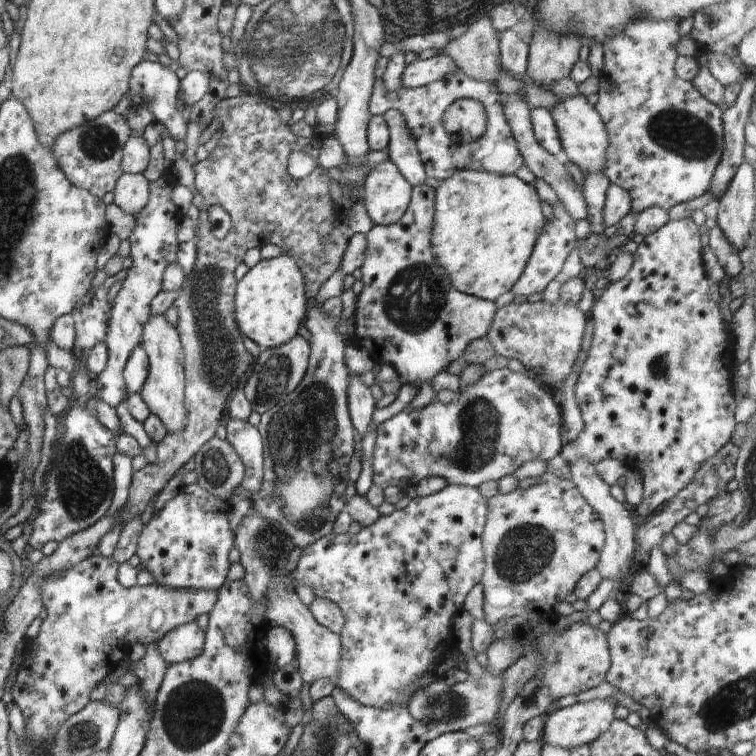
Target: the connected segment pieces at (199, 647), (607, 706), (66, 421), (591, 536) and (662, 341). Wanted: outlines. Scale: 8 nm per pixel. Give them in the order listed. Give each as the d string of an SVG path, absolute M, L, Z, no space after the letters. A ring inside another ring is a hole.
M197 621L182 624L158 642L158 652L168 665L193 660L204 650L205 634Z
M598 699L551 711L544 722L542 742L562 748L590 745L609 730L615 720L616 707L617 704L607 699Z
M74 400L69 408L59 416L59 433L52 444L52 456L48 470L45 472L44 489L38 503L38 512L32 526L32 534L28 543L33 549L41 550L50 541L60 543L64 538L77 534L92 527L108 512L114 498L114 466L113 457L117 452L117 438L108 431L98 420L95 414L90 414L88 408L81 407Z
M547 474L538 477L536 484L528 489L516 489L508 494L496 494L487 500L487 518L482 534L482 547L484 552L484 570L480 580L484 594L484 619L494 630L495 639L504 638L506 634L515 633L517 628L530 624L531 628L536 627L539 623L546 622L550 612L554 610L554 606L561 601L564 601L566 596L574 591L578 580L582 578L586 572L590 572L598 566L600 560L600 552L605 544L605 531L602 525L600 516L592 509L592 506L586 502L582 494L576 488L576 484L571 479L566 480L555 474ZM540 612L546 612L545 617L540 615Z
M686 218L685 220L666 222L656 232L648 234L638 246L636 253L633 255L634 264L632 264L628 274L618 282L608 284L609 286L606 290L597 293L595 303L589 313L590 319L594 320L594 336L592 336L592 344L589 346L588 356L584 366L582 366L574 392L574 398L576 398L585 430L582 430L580 436L572 443L563 446L559 455L565 458L569 464L572 464L578 458L586 458L594 466L606 458L618 459L622 462L632 460L632 464L636 466L635 469L643 475L644 496L636 506L636 514L639 514L642 518L649 518L654 513L657 513L665 504L676 497L680 490L686 488L692 482L696 470L730 441L736 426L735 409L737 403L733 376L738 364L735 360L730 324L724 320L719 307L722 300L720 281L707 278L702 249L699 226L694 220Z

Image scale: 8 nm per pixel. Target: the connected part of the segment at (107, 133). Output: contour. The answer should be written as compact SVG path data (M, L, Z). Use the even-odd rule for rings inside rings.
M108 110L97 118L84 122L82 126L62 132L56 138L51 152L72 186L82 188L95 198L102 199L105 194L115 190L116 182L123 174L120 164L122 164L123 147L130 139L130 134L132 130L126 118L116 114L114 110Z

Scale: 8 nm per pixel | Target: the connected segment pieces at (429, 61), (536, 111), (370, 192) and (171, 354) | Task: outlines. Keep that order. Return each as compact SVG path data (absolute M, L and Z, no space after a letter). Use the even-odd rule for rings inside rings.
M446 54L417 56L416 60L406 66L400 87L414 89L427 86L434 80L452 76L456 68L457 65Z
M531 107L530 119L532 122L536 142L552 155L557 155L563 150L562 142L554 122L552 112L546 108Z
M390 160L380 162L363 183L362 199L373 225L400 222L411 202L412 186Z
M154 314L146 320L142 330L141 346L149 359L149 370L146 382L139 394L146 402L151 414L156 414L166 426L168 435L182 432L186 426L186 408L184 408L184 350L176 326L170 324L164 314Z

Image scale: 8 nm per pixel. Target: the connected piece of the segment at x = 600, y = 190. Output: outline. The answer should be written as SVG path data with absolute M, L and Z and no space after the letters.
M603 172L585 174L584 184L580 186L586 207L588 207L587 215L591 231L596 234L604 232L603 207L605 206L606 192L610 186L610 180L604 176Z

